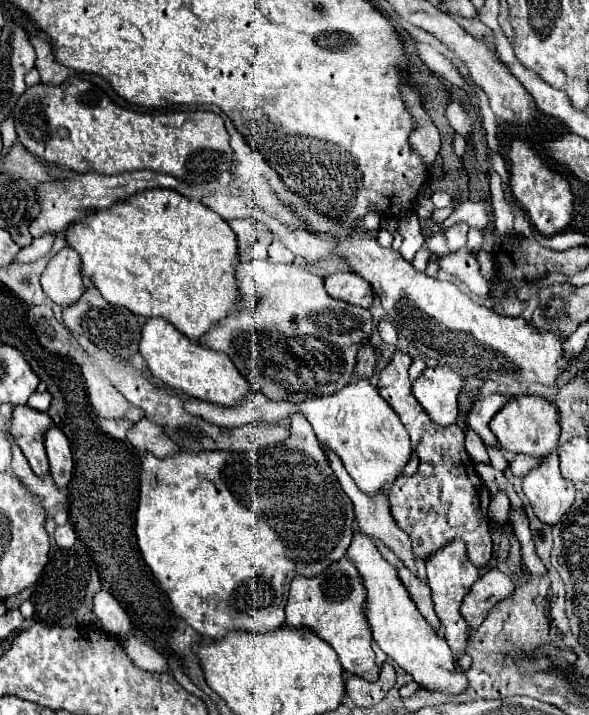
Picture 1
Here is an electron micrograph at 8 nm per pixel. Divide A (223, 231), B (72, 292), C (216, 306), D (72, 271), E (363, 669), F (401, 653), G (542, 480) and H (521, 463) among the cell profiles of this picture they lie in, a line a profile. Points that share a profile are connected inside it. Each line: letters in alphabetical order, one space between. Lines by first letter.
A C
B D
E
F
G
H

